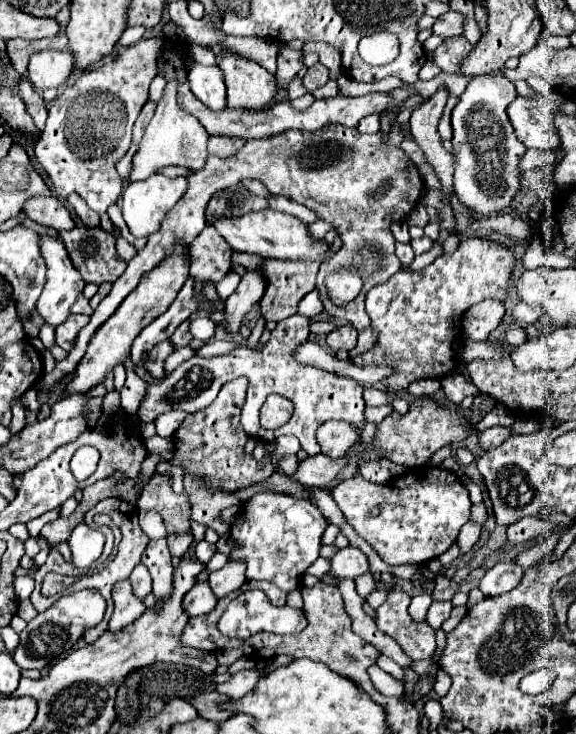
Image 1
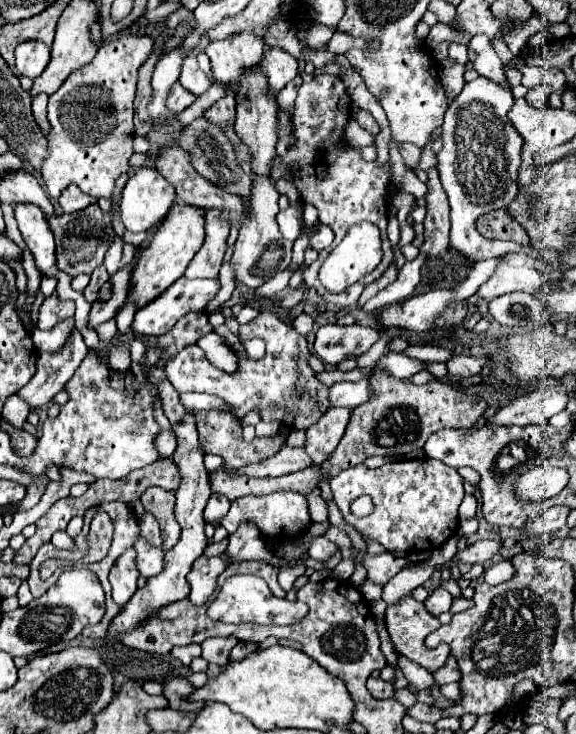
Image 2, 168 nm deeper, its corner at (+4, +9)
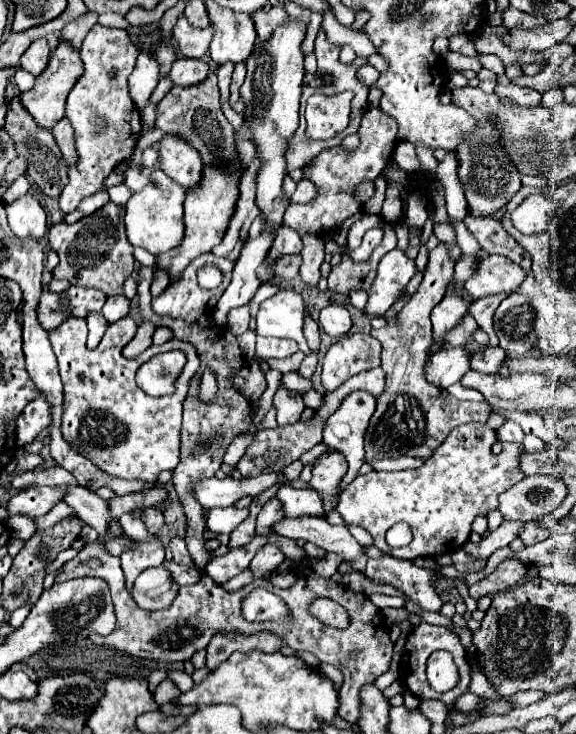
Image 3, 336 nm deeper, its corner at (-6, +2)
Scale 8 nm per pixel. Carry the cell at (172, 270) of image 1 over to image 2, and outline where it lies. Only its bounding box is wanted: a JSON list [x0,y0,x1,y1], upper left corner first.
[128,202,206,306]

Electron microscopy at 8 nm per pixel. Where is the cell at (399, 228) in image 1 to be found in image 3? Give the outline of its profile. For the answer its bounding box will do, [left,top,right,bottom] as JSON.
[364,247,416,315]

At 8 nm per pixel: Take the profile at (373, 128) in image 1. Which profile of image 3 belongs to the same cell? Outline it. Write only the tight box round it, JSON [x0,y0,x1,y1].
[284,107,396,235]

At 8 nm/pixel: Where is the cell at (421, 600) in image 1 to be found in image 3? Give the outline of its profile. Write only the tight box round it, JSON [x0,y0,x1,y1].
[366,555,442,611]

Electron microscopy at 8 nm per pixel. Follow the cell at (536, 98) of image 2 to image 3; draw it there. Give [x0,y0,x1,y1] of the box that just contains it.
[494,85,542,107]

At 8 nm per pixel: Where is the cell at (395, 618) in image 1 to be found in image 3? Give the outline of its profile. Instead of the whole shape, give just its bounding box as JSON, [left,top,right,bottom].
[400,623,470,709]

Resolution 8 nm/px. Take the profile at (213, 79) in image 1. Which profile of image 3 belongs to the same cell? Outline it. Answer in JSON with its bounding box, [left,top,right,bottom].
[170,57,210,87]

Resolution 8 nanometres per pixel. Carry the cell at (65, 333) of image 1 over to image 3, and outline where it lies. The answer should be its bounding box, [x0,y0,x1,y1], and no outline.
[38,293,68,331]

